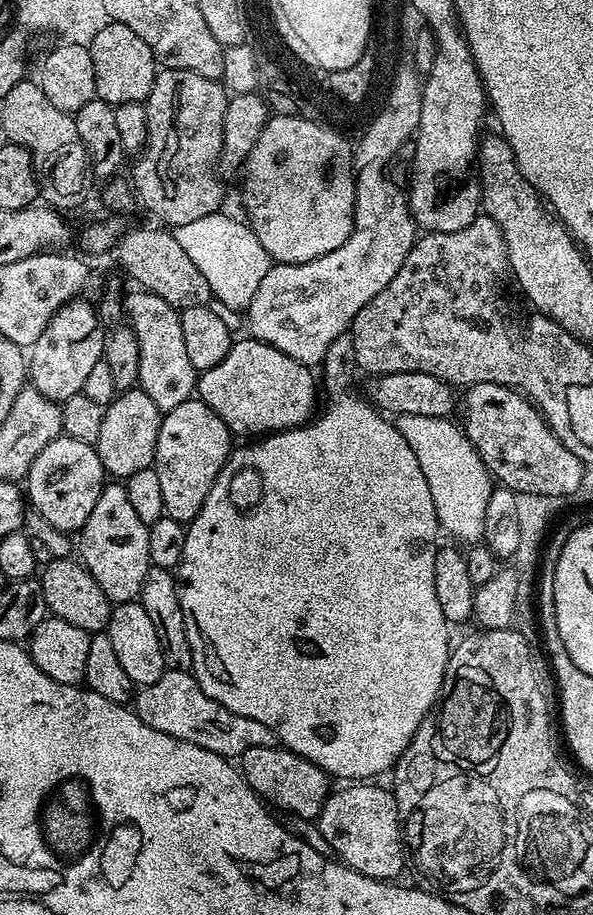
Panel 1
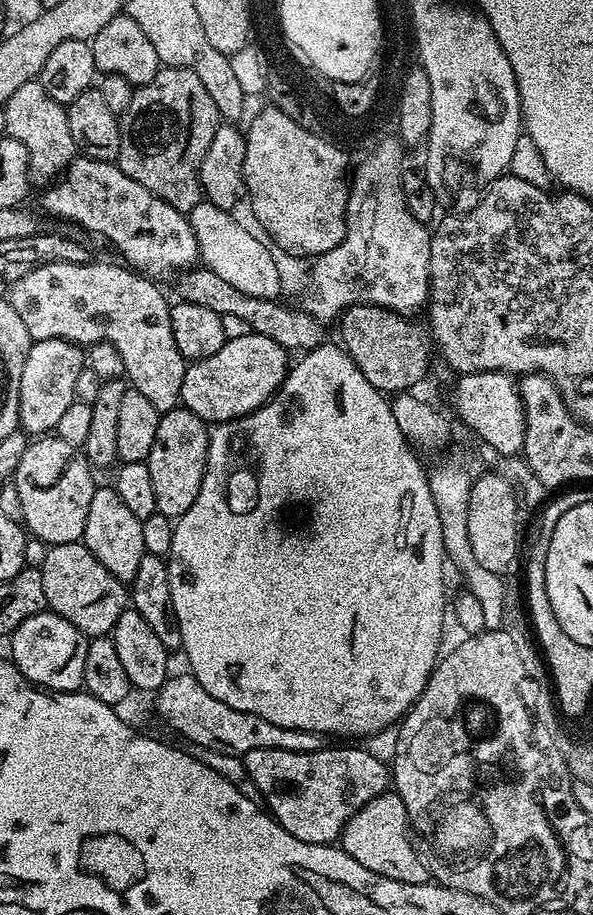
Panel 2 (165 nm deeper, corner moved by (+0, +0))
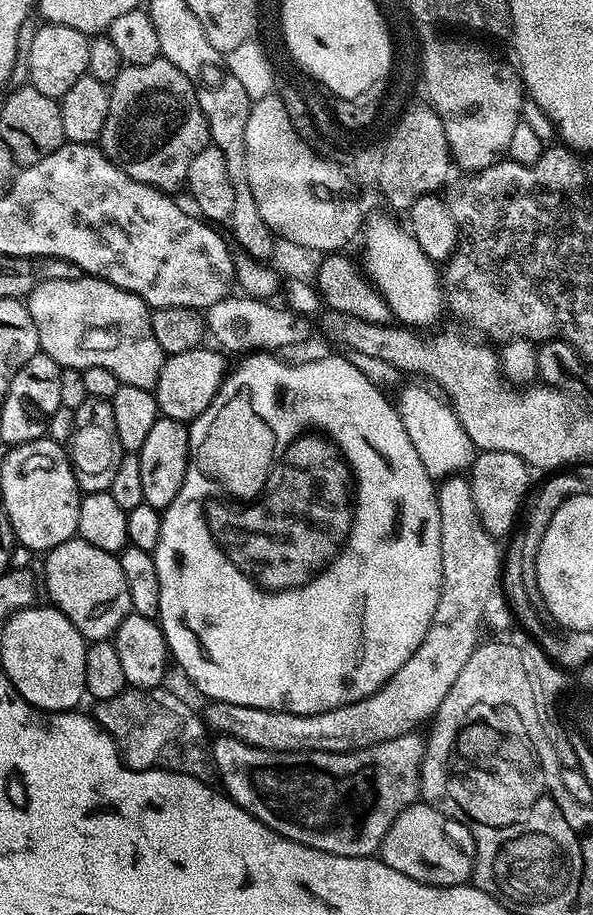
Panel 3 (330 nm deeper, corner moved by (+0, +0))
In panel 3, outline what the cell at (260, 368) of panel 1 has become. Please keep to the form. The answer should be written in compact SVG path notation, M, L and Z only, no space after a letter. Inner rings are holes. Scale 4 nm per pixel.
M201 346L192 350L169 355L158 374L158 382L154 389L161 416L169 416L175 420L191 422L199 418L210 406L210 402L223 386L226 373L229 371L225 353L215 347Z

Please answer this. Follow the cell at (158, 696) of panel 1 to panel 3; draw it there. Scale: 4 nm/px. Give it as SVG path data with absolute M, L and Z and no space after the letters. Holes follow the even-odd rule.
M460 474L445 479L439 485L436 501L442 530L442 586L430 630L426 630L422 646L418 646L418 650L410 654L406 666L402 666L402 670L398 670L398 674L391 676L374 694L353 704L309 716L213 700L205 703L204 712L202 708L202 719L211 731L213 728L213 733L229 736L243 744L271 752L357 752L363 748L378 746L382 742L390 742L399 736L415 733L419 724L427 725L431 721L438 706L442 706L442 698L450 694L450 686L454 686L458 674L462 674L462 666L470 662L470 654L474 654L474 650L481 643L480 623L484 620L484 611L488 608L492 587L496 588L501 583L502 569L502 548L496 545L499 544L497 539L485 531L478 518L471 483Z

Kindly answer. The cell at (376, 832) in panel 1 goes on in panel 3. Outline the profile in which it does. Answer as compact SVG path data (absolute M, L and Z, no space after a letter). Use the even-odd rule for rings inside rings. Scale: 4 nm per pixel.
M423 802L409 803L401 810L398 818L384 835L378 853L386 866L406 874L423 884L433 884L439 888L453 888L468 884L472 880L473 857L448 833L449 821L439 812Z

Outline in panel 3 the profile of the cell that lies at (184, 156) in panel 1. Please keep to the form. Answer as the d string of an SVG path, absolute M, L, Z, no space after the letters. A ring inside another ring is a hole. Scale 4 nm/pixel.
M163 58L145 64L129 64L110 85L108 97L110 110L106 114L106 126L102 128L98 141L105 156L109 160L115 160L121 170L130 174L130 178L158 188L161 192L175 193L187 181L194 154L198 154L198 150L202 150L210 142L208 123L202 114L202 106L198 106L190 78L186 78L186 74L178 70L178 66Z

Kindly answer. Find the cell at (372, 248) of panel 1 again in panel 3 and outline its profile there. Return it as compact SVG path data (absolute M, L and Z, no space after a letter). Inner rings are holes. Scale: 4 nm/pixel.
M387 211L370 213L364 221L364 268L367 279L380 297L388 303L388 311L401 325L413 330L428 328L442 312L442 284L438 279L437 265L424 253L411 231L400 224Z

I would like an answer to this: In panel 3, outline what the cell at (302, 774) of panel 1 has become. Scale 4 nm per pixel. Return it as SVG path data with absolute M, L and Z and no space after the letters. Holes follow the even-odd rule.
M409 734L399 736L390 742L382 742L378 746L370 746L363 748L357 752L271 752L262 748L255 748L249 744L243 744L240 740L235 740L229 736L217 735L211 741L210 751L214 761L214 772L224 785L223 791L238 806L242 806L254 818L258 818L266 826L270 826L278 834L282 834L286 838L290 838L294 842L302 842L306 846L310 846L314 850L322 850L329 852L335 856L372 856L379 853L380 844L384 840L384 835L390 830L390 826L398 818L398 814L404 808L407 808L410 800L400 793L400 776L404 776L408 772L408 768L412 770L419 769L420 761L424 759L425 741L419 740L419 735Z

